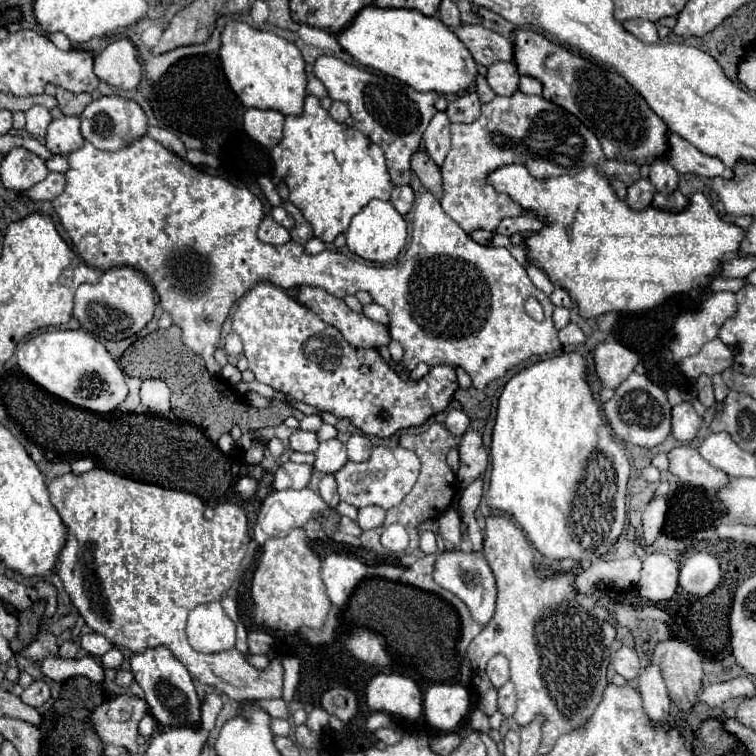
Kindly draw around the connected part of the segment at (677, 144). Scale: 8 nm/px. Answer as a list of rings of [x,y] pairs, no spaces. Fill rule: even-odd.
[[[677,133],[669,135],[669,153],[665,161],[677,171],[677,173],[693,173],[701,177],[733,177],[733,169],[725,167],[719,157],[711,157],[701,153],[697,147],[693,147],[689,141],[679,137]]]

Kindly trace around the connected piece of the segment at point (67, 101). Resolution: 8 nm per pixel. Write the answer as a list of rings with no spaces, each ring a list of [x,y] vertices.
[[[57,89],[57,101],[59,101],[59,109],[65,115],[81,115],[83,109],[93,101],[93,97],[89,93],[71,93],[67,89]]]

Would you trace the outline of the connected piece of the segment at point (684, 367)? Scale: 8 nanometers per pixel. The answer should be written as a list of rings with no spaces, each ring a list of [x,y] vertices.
[[[715,337],[715,339],[707,341],[697,355],[683,359],[679,363],[679,369],[685,377],[697,379],[703,373],[709,377],[715,373],[723,373],[731,365],[733,365],[733,353],[719,337]]]

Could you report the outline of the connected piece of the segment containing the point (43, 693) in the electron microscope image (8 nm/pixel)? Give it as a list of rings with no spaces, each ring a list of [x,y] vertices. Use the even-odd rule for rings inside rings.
[[[35,679],[21,695],[21,701],[31,707],[41,707],[51,697],[51,689],[45,679]]]

